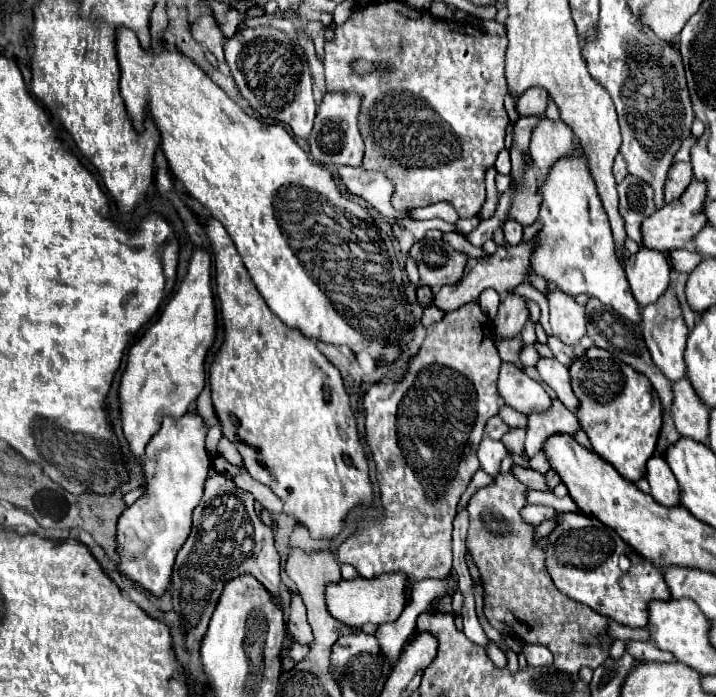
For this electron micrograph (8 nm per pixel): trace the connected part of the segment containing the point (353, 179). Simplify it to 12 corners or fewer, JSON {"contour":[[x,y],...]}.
{"contour":[[339,166],[349,194],[385,218],[407,218],[391,206],[393,184],[383,174]]}

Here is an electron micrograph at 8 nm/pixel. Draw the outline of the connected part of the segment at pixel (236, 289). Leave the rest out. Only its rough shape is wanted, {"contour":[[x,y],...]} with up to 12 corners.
{"contour":[[209,216],[221,432],[313,538],[373,498],[343,378]]}

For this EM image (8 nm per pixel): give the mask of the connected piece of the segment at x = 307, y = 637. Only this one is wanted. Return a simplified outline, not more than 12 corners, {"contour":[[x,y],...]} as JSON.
{"contour":[[291,592],[287,616],[289,634],[311,644],[311,626],[297,592]]}

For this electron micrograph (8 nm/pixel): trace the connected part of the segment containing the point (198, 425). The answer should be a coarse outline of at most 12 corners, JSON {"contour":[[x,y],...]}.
{"contour":[[197,412],[165,418],[145,494],[117,522],[119,570],[155,598],[211,468]]}

